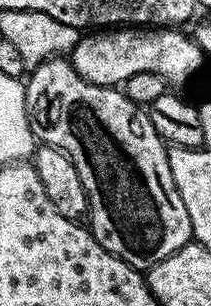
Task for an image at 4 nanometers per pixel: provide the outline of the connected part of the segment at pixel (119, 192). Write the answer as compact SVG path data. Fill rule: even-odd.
M64 57L48 59L27 76L26 94L31 100L30 118L33 136L41 144L65 151L78 169L86 189L92 236L110 253L137 269L147 269L166 261L178 249L193 242L190 213L182 205L182 193L170 173L168 147L154 129L152 116L141 104L130 101L123 90L86 81Z

